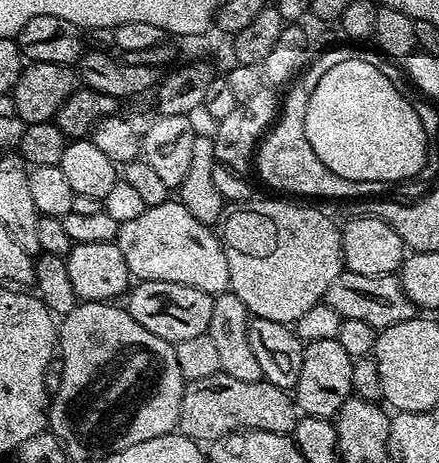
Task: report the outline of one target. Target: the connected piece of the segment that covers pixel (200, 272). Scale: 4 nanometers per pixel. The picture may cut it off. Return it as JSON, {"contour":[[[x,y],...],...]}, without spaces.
{"contour":[[[178,200],[147,207],[142,216],[120,223],[115,244],[126,259],[126,268],[133,279],[186,284],[213,296],[229,289],[228,265],[219,237],[213,227],[194,220]]]}

